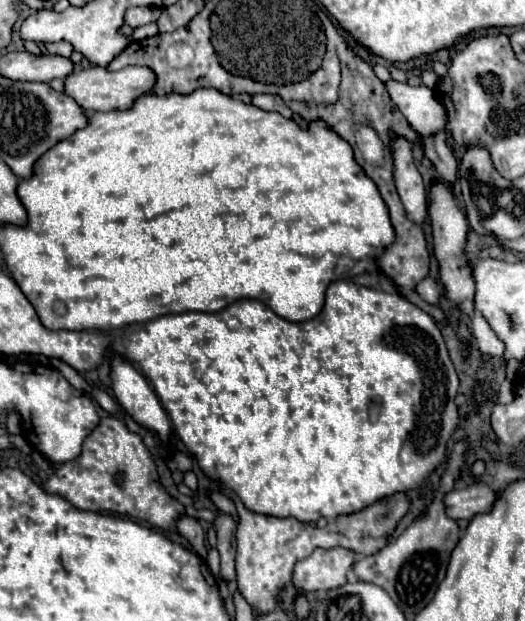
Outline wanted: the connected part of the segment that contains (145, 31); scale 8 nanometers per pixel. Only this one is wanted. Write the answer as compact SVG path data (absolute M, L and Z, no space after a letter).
M149 23L149 25L143 25L139 29L135 29L135 33L131 35L133 41L139 41L139 39L147 39L147 37L153 37L157 35L157 23Z

